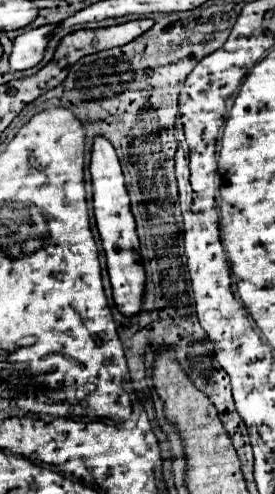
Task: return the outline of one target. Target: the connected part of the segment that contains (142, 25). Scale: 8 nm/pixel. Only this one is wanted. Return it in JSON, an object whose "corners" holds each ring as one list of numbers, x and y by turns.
{"corners":[[132,20,126,24,100,28,100,50,108,50,114,46,124,46,132,42,134,38,144,34,152,24,154,24,152,20]]}

